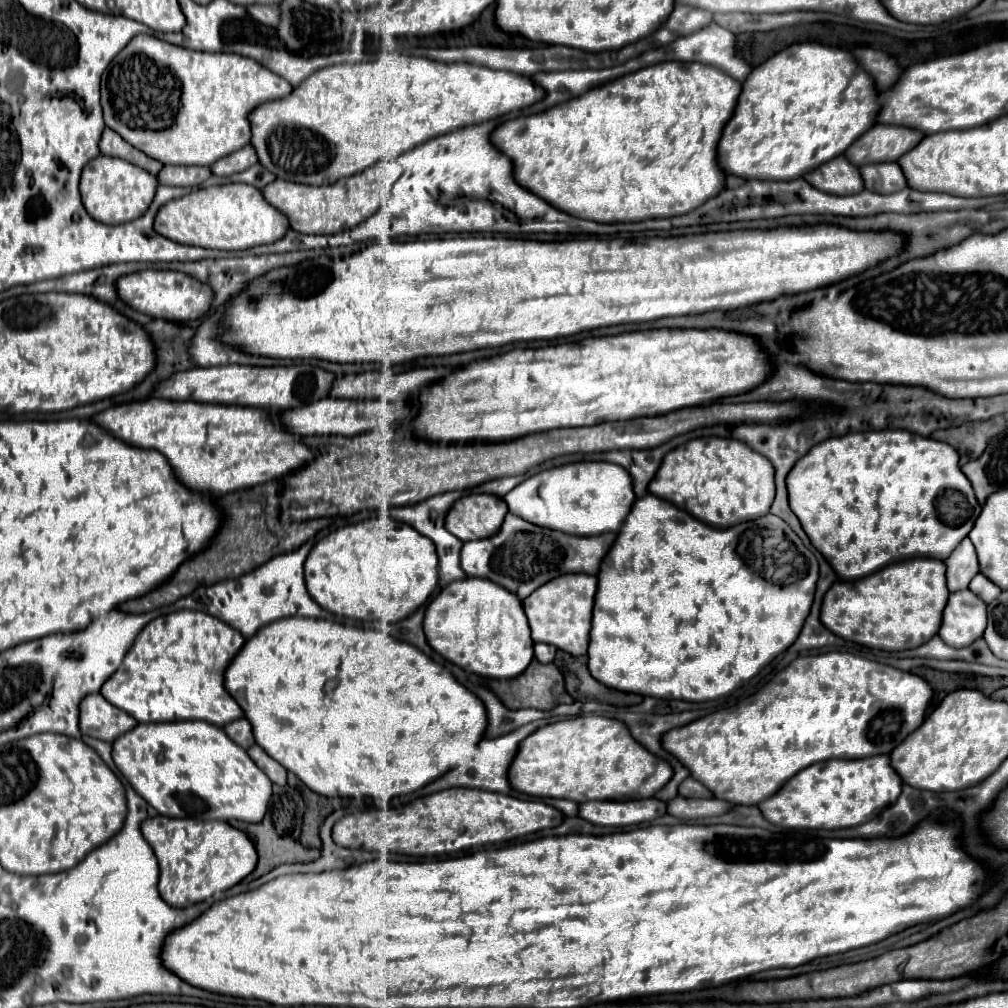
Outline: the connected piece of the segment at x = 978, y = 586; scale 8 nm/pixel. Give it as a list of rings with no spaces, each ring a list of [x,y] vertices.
[[[982,573],[974,575],[972,583],[970,583],[970,591],[974,591],[984,603],[992,603],[1000,593],[1002,589],[998,589],[998,585],[994,585],[988,577],[984,577]]]

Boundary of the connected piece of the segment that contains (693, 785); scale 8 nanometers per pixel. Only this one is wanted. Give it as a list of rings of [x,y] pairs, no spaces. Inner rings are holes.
[[[688,777],[688,779],[684,779],[684,781],[682,781],[682,785],[679,786],[678,793],[679,795],[690,798],[710,799],[713,797],[713,794],[708,791],[702,783],[698,783],[698,781],[696,781],[696,779],[692,779],[692,777]]]

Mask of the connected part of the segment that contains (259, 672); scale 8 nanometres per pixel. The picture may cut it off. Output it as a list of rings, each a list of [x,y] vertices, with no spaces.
[[[286,617],[278,619],[264,629],[260,629],[254,639],[248,639],[246,645],[240,649],[240,653],[234,657],[230,667],[226,669],[226,689],[228,693],[240,703],[240,707],[246,713],[246,719],[250,719],[256,743],[280,765],[284,765],[288,771],[292,771],[302,783],[306,783],[312,791],[324,795],[324,797],[378,797],[384,803],[388,803],[394,797],[412,793],[422,789],[424,785],[432,783],[434,779],[440,779],[446,771],[452,771],[452,767],[458,765],[458,757],[464,749],[476,747],[488,727],[486,707],[480,697],[476,697],[472,691],[468,691],[464,685],[460,685],[454,675],[424,655],[420,649],[416,649],[410,643],[398,641],[382,631],[376,629],[358,629],[340,625],[326,619],[306,619],[306,617]]]

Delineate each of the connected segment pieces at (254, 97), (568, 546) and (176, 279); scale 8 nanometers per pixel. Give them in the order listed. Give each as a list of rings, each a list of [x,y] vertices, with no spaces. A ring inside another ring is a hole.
[[[136,35],[110,63],[102,75],[104,121],[132,147],[164,165],[212,165],[218,159],[250,145],[250,111],[254,107],[284,99],[292,85],[274,75],[258,61],[236,53],[202,53],[160,41],[152,35]]]
[[[508,513],[496,535],[464,543],[460,561],[468,577],[490,579],[500,587],[512,591],[520,599],[526,599],[540,585],[564,573],[596,575],[614,539],[616,539],[614,533],[596,537],[572,537],[548,527],[528,523],[522,517]]]
[[[146,269],[146,271],[120,277],[116,287],[118,287],[120,299],[126,301],[136,311],[142,311],[156,319],[168,319],[174,323],[188,323],[188,321],[200,319],[210,311],[214,301],[214,293],[210,291],[210,287],[206,287],[206,283],[198,283],[194,277],[180,271]]]

